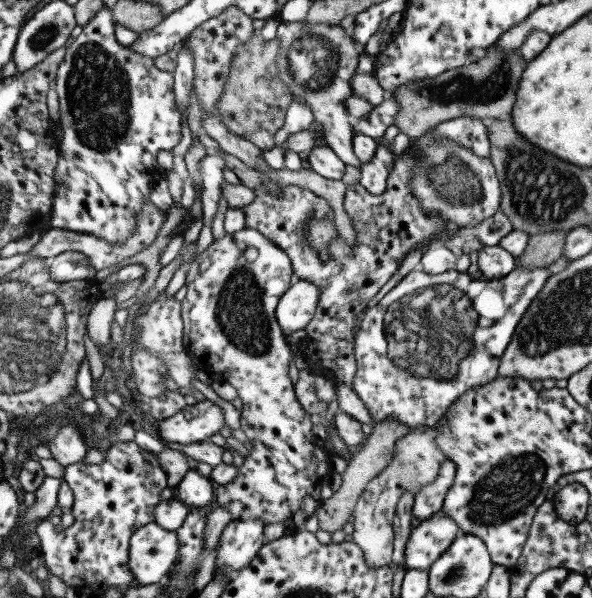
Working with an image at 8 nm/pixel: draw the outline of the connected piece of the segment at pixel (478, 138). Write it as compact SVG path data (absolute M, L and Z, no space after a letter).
M464 116L447 120L433 126L427 134L423 135L445 135L453 141L459 141L463 147L471 149L477 157L490 157L487 121L478 118Z

